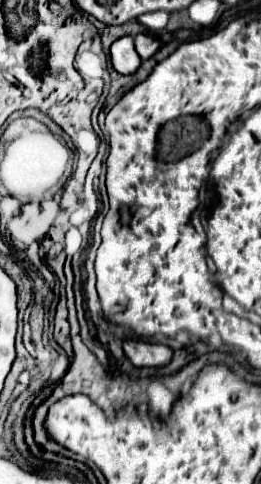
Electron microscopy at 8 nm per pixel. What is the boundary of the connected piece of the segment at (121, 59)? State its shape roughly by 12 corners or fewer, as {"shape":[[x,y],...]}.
{"shape":[[131,36],[111,46],[113,68],[133,74],[141,66]]}

